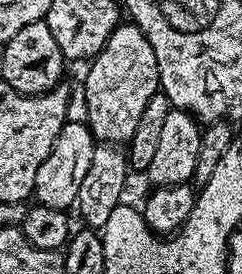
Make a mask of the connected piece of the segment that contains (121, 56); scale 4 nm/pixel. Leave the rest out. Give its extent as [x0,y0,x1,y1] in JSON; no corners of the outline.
[82,22,160,146]

